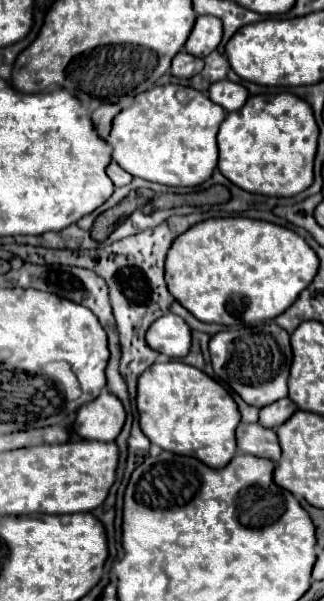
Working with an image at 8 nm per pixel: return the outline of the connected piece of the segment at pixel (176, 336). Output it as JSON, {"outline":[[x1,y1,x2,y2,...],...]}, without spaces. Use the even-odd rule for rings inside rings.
{"outline":[[167,312,161,320,151,324,147,344,169,358,183,358,191,350,191,328,181,316]]}

